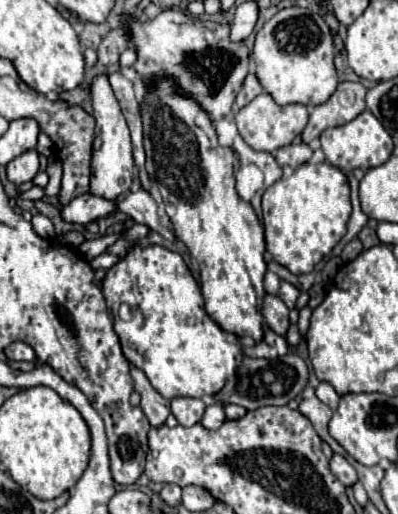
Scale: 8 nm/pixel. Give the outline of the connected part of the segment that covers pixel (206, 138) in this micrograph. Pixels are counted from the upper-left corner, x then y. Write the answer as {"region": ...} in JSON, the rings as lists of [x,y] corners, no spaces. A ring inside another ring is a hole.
{"region":[[[156,76],[146,84],[140,114],[144,124],[146,172],[162,194],[176,236],[200,264],[206,312],[226,332],[236,336],[248,334],[258,342],[264,328],[260,304],[266,296],[266,244],[264,228],[254,208],[234,188],[234,176],[240,168],[234,150],[218,144],[208,112],[192,96],[182,94],[172,76]]]}

